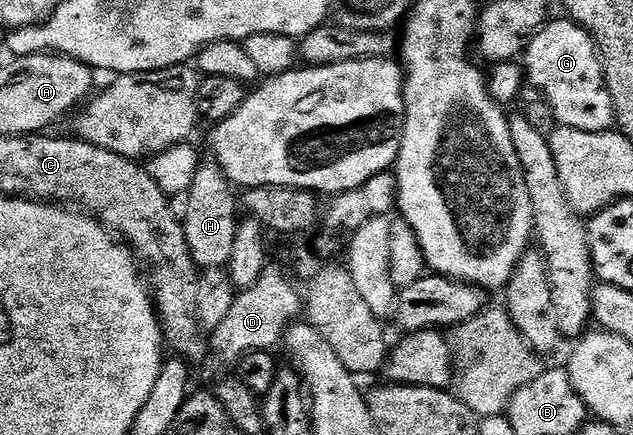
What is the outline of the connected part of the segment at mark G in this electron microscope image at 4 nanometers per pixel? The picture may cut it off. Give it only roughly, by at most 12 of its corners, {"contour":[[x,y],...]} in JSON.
{"contour":[[561,17],[524,48],[563,127],[609,131],[614,102],[583,27]]}

